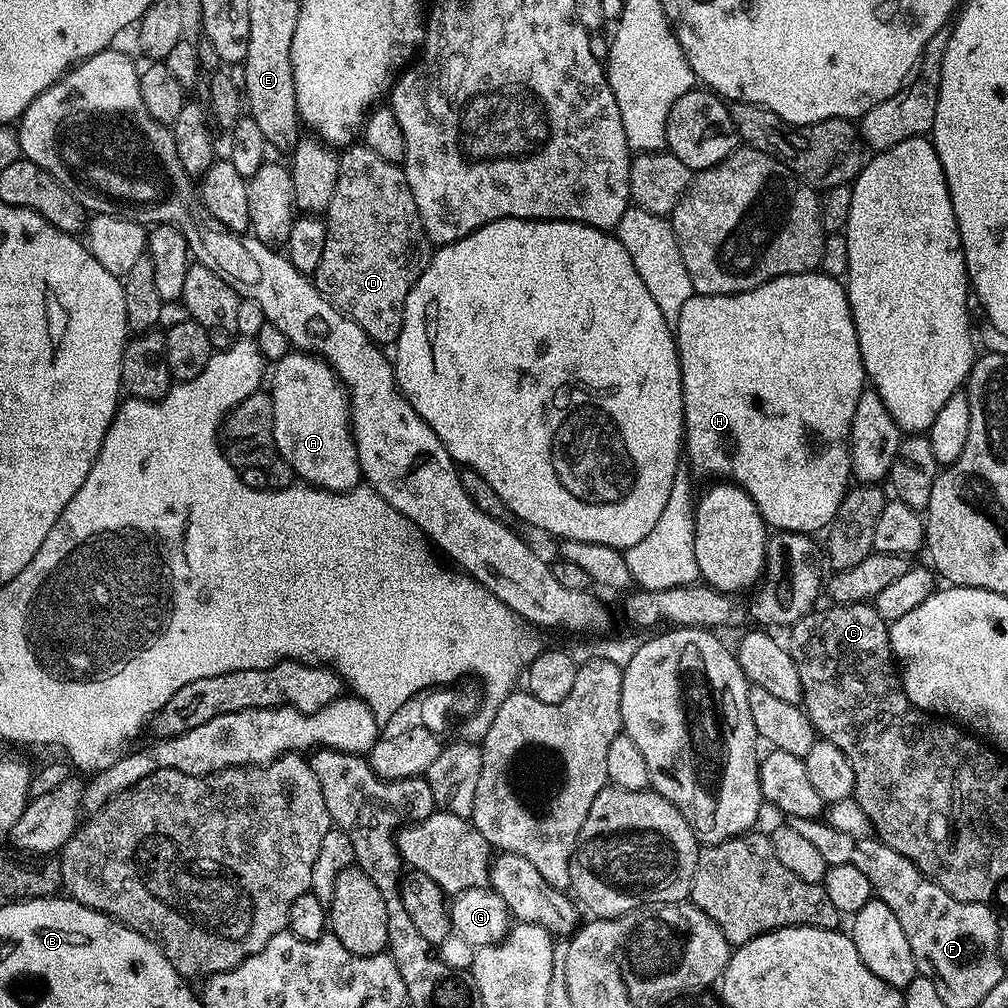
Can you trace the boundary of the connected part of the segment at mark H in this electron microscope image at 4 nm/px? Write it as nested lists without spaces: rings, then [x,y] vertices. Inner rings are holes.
[[[819,270],[786,274],[758,286],[754,290],[733,296],[697,296],[693,294],[682,306],[674,326],[676,353],[680,356],[680,377],[684,391],[684,439],[686,460],[697,477],[713,472],[716,478],[731,478],[750,494],[769,529],[782,532],[823,533],[838,514],[839,504],[850,489],[852,475],[852,423],[858,398],[866,390],[864,363],[858,346],[852,308],[848,305],[845,285],[835,276],[825,276]]]

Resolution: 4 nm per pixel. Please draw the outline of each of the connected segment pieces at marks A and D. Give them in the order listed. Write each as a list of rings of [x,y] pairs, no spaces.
[[[289,350],[283,358],[275,361],[273,368],[276,369],[272,372],[270,395],[274,402],[274,442],[279,459],[290,462],[290,466],[296,472],[297,477],[311,487],[324,488],[328,492],[349,492],[350,489],[357,487],[361,483],[362,477],[360,475],[360,463],[358,462],[358,450],[352,437],[352,413],[348,406],[348,391],[344,388],[344,383],[340,381],[334,369],[325,360],[310,352]]]
[[[363,142],[353,143],[339,153],[340,169],[334,196],[326,211],[326,247],[322,250],[322,262],[318,262],[314,283],[326,299],[344,316],[348,316],[377,344],[395,345],[400,337],[404,321],[406,298],[426,270],[434,245],[429,240],[410,194],[410,186],[399,164],[391,164],[374,154]]]

